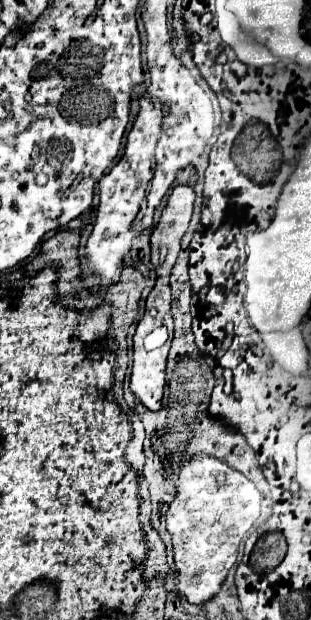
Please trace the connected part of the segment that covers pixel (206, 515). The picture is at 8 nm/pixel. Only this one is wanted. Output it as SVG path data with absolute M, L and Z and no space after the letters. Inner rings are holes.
M193 456L189 462L183 464L177 480L177 494L167 510L167 530L173 536L173 550L175 550L175 570L179 572L177 590L193 604L201 604L219 592L221 582L225 580L229 568L237 560L237 550L243 536L253 528L255 520L259 518L259 492L255 484L245 478L241 472L229 468L225 462L211 458L211 456Z

